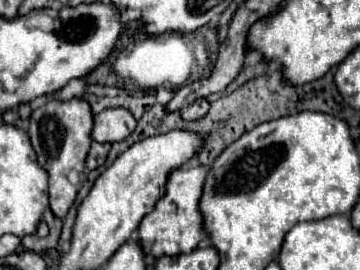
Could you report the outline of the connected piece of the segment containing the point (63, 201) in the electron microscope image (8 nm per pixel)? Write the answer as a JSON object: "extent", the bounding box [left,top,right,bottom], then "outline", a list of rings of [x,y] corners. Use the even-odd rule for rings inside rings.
{"extent":[28,97,94,217],"outline":[[[54,97],[48,103],[32,109],[28,135],[38,155],[38,163],[50,175],[50,209],[56,217],[66,217],[66,213],[74,205],[78,189],[68,181],[68,173],[72,169],[84,169],[84,161],[92,143],[92,137],[90,137],[92,127],[94,127],[94,113],[88,101],[84,99],[74,97],[70,101],[58,101]]]}

